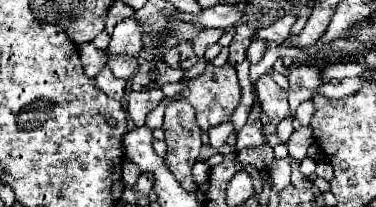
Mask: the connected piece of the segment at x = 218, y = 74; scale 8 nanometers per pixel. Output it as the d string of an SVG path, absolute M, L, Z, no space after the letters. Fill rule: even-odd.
M208 63L204 73L198 75L196 79L192 79L190 85L178 97L174 97L174 99L188 101L194 107L194 111L196 111L196 121L198 121L200 129L208 131L208 129L212 129L212 127L216 127L216 125L220 125L220 123L230 119L232 111L240 103L240 97L242 97L242 93L240 93L240 83L238 83L238 75L236 75L236 67L228 65L228 63L222 65L222 67L216 67L216 65Z

